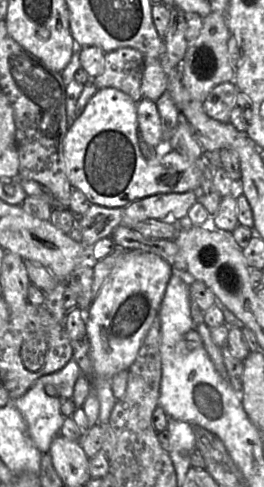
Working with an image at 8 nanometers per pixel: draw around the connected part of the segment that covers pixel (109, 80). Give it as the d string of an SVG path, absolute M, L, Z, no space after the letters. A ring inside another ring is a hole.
M120 48L105 53L103 71L91 81L98 90L114 88L124 92L138 105L143 98L143 72L144 55L134 48Z

